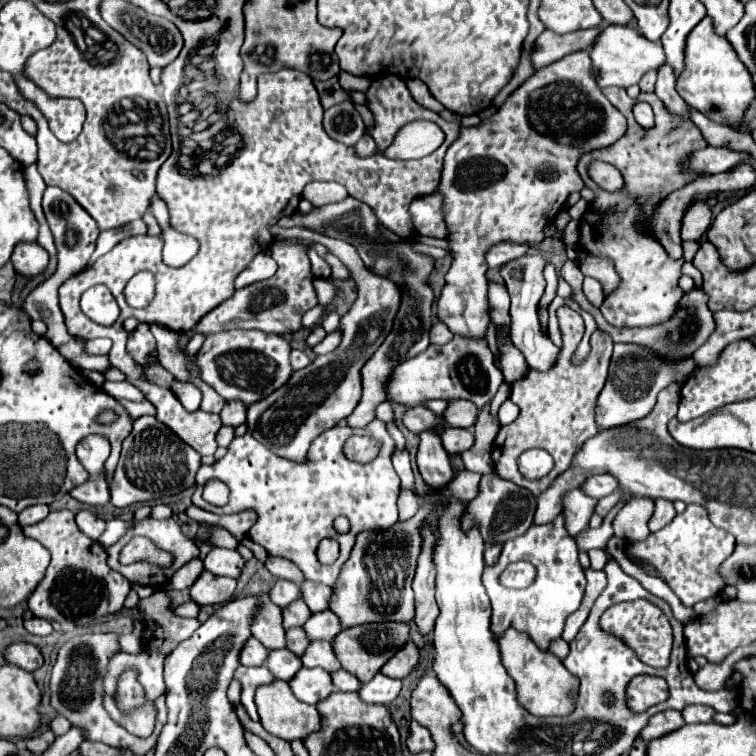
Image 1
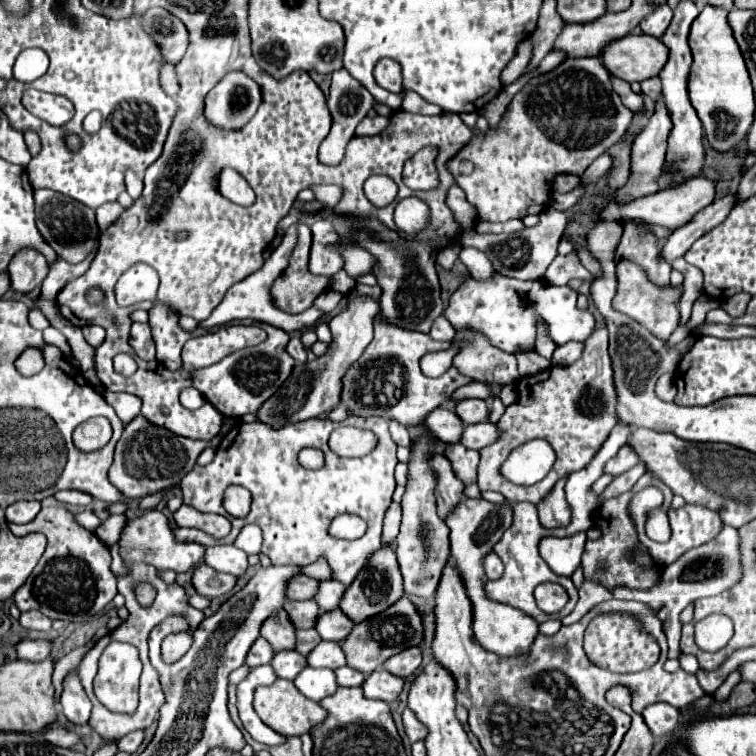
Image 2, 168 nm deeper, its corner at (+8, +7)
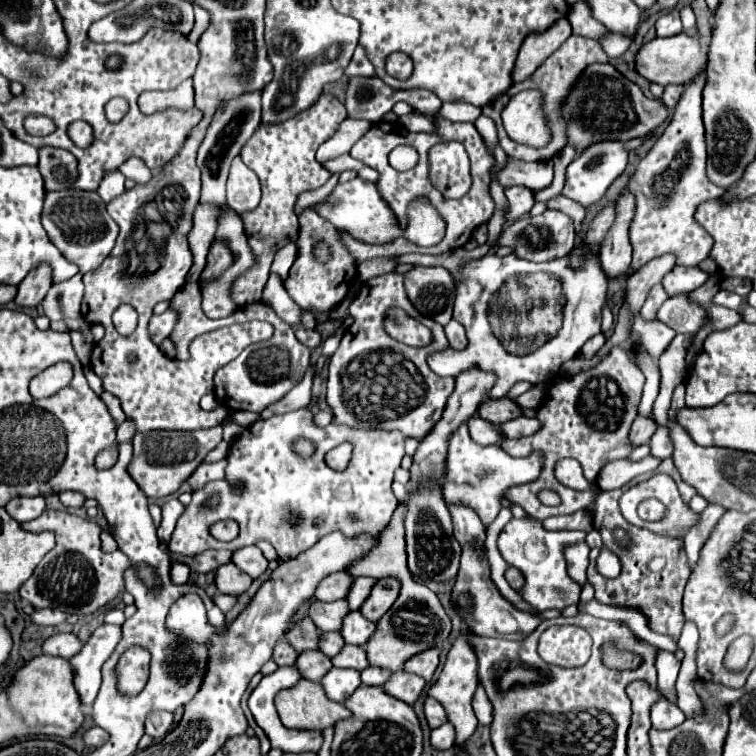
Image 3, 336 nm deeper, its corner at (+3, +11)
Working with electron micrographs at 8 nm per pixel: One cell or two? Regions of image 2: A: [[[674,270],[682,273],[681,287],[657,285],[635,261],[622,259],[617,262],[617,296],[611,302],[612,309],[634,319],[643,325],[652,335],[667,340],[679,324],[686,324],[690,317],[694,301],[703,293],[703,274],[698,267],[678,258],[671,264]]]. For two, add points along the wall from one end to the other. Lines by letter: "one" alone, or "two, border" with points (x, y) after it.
A: two, border (681, 287), (682, 292), (678, 302), (681, 323)

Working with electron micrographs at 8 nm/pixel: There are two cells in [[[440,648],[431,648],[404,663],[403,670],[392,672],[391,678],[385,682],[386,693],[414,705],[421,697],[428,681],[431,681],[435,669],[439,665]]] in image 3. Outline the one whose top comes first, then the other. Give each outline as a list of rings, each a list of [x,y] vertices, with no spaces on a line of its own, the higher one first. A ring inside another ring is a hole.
[[[431,648],[419,653],[417,656],[411,657],[411,659],[404,663],[402,671],[431,681],[435,669],[439,665],[440,650],[440,648]]]
[[[400,670],[392,672],[391,678],[385,682],[384,689],[392,697],[405,701],[408,705],[414,705],[421,697],[427,682],[423,677]]]

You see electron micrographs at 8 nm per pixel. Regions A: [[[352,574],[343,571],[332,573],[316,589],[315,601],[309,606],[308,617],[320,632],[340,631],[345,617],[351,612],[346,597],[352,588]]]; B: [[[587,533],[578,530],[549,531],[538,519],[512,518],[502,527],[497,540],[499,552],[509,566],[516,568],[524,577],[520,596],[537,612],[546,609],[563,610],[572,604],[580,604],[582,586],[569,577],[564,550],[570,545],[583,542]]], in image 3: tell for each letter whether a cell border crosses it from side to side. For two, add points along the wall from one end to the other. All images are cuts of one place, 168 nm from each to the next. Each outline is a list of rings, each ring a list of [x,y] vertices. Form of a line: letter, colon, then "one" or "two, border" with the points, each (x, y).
A: two, border (345, 599), (340, 598), (332, 601), (318, 600)
B: one

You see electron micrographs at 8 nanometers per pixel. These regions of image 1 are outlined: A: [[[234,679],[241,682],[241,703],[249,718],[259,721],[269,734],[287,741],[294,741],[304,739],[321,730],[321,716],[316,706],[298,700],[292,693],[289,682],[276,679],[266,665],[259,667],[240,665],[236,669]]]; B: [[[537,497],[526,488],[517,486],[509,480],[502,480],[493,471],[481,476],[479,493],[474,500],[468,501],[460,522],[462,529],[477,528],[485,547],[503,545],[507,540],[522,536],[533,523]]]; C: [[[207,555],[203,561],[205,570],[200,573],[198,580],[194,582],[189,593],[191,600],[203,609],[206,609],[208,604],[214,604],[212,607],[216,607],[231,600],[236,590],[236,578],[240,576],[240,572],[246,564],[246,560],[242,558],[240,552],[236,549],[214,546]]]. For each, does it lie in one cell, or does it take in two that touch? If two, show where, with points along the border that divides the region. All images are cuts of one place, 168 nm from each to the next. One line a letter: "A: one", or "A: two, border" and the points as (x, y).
A: two, border (277, 679), (262, 684), (254, 692), (254, 703), (259, 720)
B: one
C: two, border (205, 569), (216, 575), (233, 577), (235, 579)

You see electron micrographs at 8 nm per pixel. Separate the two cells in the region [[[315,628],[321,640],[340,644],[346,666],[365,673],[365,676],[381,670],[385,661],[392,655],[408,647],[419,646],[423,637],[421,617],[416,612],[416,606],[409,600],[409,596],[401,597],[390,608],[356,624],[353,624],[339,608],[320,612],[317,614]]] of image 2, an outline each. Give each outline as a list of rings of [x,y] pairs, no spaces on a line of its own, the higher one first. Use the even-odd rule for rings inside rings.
[[[403,596],[390,608],[381,611],[377,615],[353,624],[347,637],[341,641],[340,648],[345,656],[346,666],[357,669],[365,676],[383,668],[383,664],[389,657],[400,653],[412,646],[419,646],[423,637],[422,620],[416,612],[416,606],[409,600],[409,596]]]
[[[339,608],[317,614],[315,628],[323,641],[341,644],[352,630],[353,623]]]

